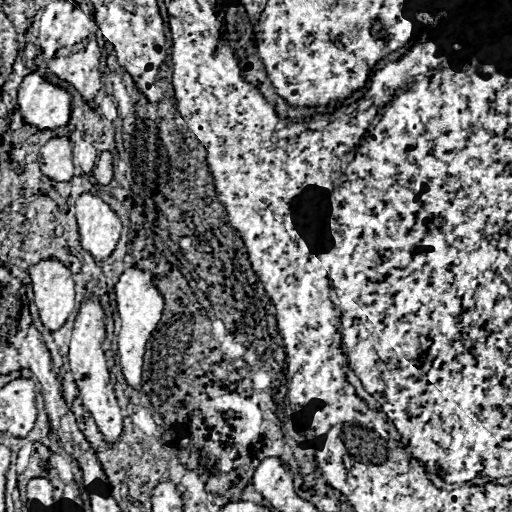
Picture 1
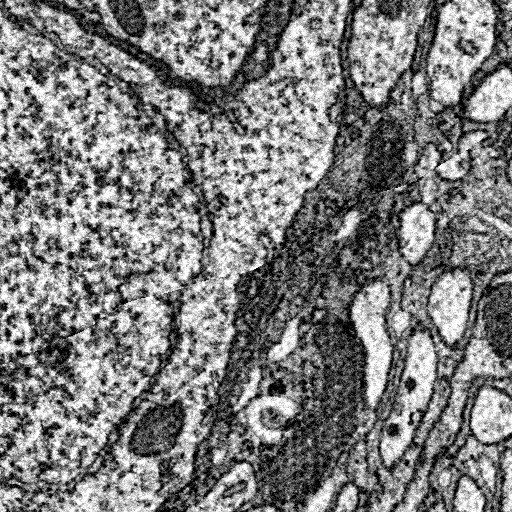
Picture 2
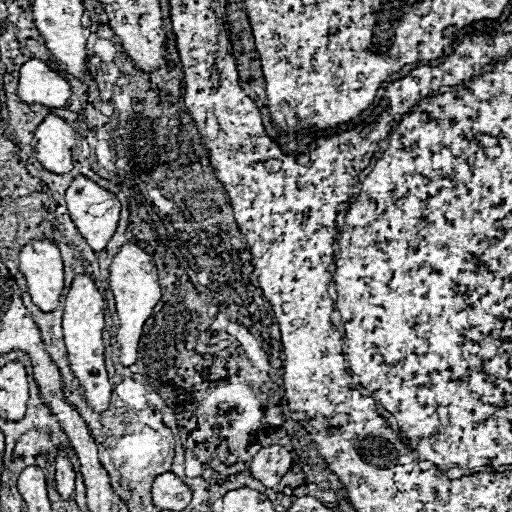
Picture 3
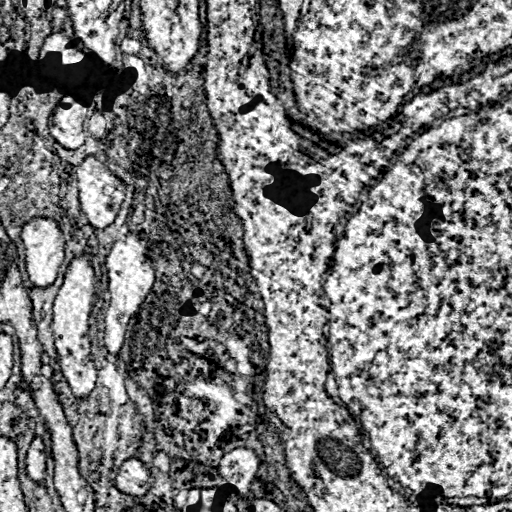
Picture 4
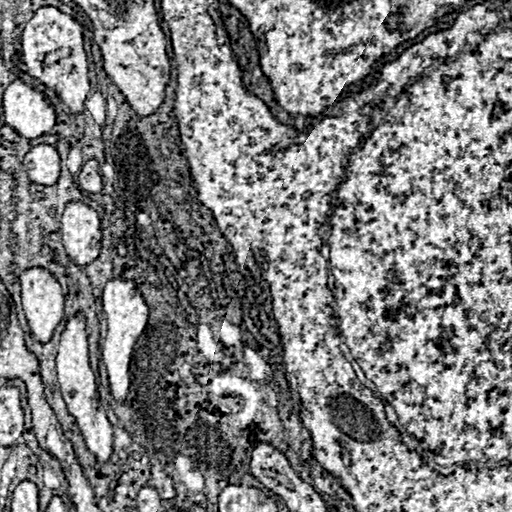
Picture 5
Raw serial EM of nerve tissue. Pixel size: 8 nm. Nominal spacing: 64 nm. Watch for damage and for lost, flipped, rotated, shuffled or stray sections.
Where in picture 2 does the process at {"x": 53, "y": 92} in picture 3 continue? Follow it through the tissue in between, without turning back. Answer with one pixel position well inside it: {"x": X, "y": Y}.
{"x": 495, "y": 92}

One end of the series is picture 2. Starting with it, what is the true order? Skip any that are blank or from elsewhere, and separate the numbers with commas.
2, 5, 1, 4, 3

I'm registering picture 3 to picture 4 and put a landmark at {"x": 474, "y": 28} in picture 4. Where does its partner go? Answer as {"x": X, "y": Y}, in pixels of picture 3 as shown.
{"x": 441, "y": 0}

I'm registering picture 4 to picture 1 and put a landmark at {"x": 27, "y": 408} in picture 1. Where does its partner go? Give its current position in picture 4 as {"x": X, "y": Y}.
{"x": 2, "y": 368}

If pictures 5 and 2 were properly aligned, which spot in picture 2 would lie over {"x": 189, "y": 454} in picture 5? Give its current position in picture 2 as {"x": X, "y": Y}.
{"x": 316, "y": 472}

